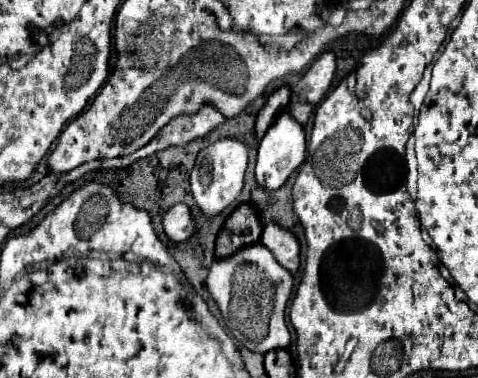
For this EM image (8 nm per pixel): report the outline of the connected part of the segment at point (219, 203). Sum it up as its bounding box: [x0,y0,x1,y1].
[191,137,249,217]

